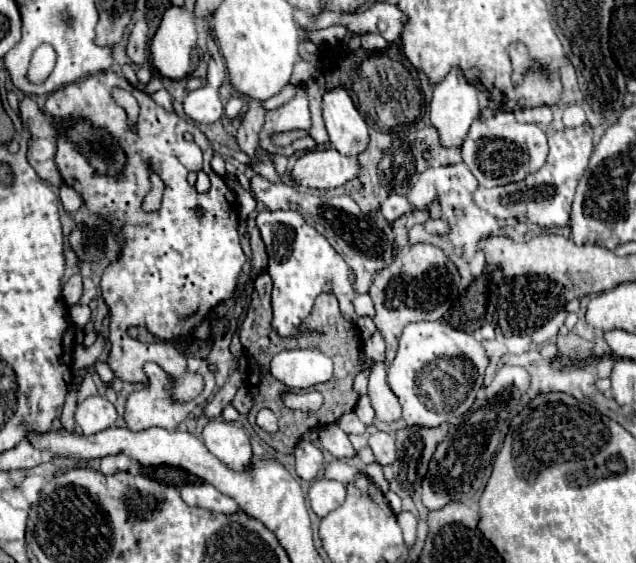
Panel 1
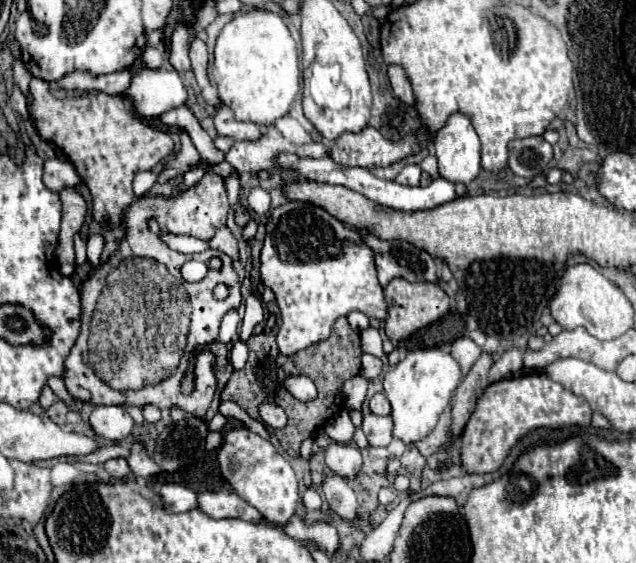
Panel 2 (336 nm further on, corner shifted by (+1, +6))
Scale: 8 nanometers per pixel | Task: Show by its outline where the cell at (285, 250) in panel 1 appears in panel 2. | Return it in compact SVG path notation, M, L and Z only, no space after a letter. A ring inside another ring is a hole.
M289 201L271 211L267 221L265 245L261 249L261 281L277 295L277 305L283 319L277 331L277 345L283 355L295 355L309 345L325 341L335 319L347 315L349 311L357 309L371 319L387 319L387 301L383 295L383 287L377 281L375 255L371 247L363 241L357 229L347 227L325 209L311 203Z

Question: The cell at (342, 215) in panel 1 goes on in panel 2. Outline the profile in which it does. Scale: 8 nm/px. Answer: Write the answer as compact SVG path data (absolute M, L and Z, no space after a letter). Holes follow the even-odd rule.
M363 235L367 245L371 245L375 253L379 283L383 287L389 285L391 279L407 279L411 283L439 283L435 259L405 241L381 241L375 235Z

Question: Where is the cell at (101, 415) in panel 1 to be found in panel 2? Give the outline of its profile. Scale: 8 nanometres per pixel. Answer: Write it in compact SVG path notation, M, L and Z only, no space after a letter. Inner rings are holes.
M115 405L95 407L89 421L91 421L95 435L107 441L123 441L133 431L131 415L127 413L125 407L115 407Z

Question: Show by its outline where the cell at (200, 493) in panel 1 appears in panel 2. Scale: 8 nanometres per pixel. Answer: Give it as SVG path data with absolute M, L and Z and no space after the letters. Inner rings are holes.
M165 483L159 491L159 497L167 513L185 513L197 507L197 495L191 489L177 483Z

